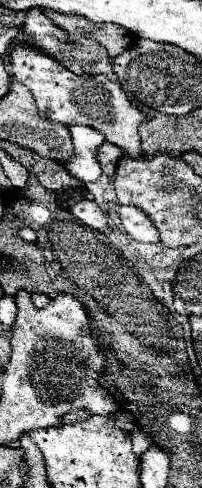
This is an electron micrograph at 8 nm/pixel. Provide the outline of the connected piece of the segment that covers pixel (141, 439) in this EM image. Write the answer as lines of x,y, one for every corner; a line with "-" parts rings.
138,429
131,433
132,449
135,454
140,456
154,444
152,437
142,429

